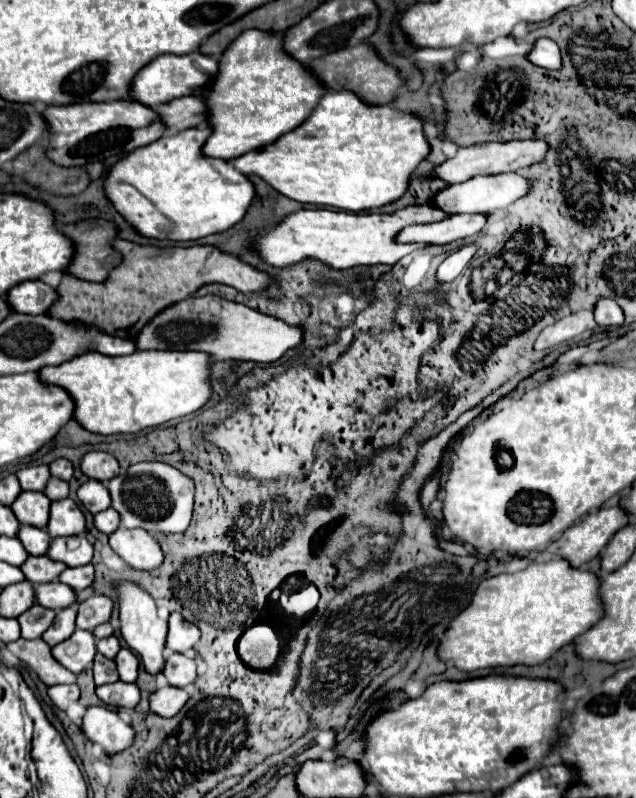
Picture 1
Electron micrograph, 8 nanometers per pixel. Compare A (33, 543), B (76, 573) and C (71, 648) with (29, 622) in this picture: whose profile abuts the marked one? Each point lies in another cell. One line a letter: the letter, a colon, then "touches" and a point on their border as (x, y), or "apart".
A: apart
B: apart
C: apart

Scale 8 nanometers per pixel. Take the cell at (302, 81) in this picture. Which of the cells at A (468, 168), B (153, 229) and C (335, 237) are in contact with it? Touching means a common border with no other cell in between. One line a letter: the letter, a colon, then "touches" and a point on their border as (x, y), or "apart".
A: apart
B: touches (205, 143)
C: apart

